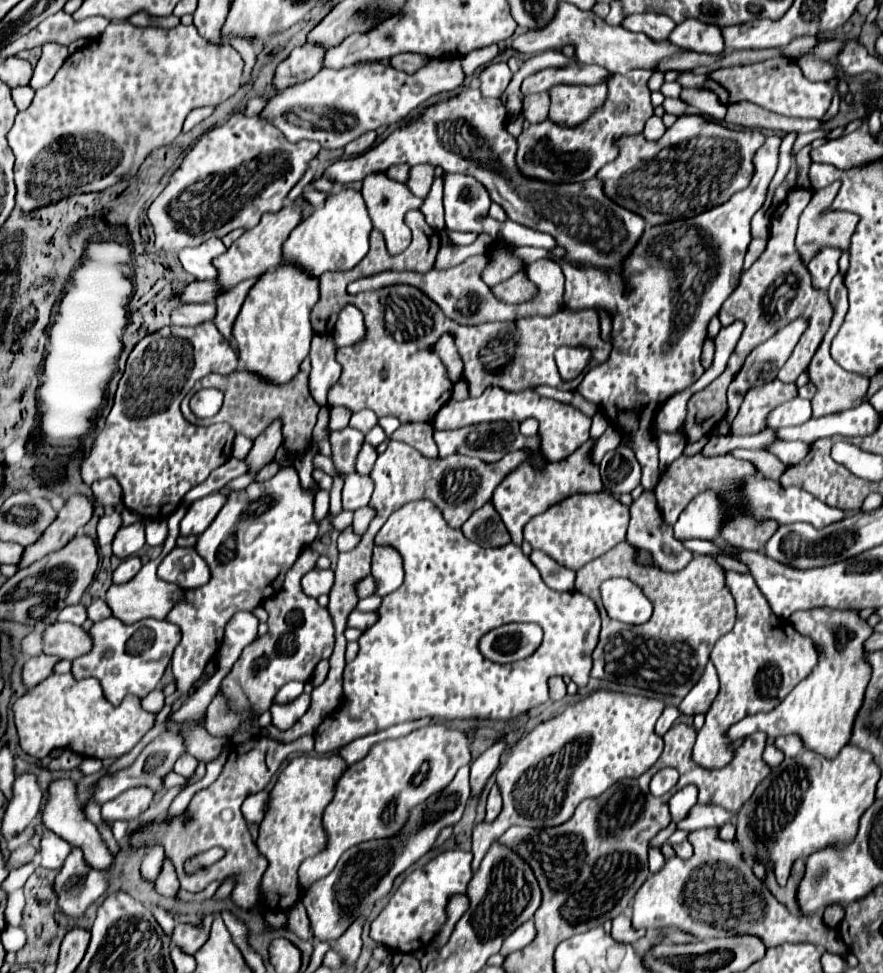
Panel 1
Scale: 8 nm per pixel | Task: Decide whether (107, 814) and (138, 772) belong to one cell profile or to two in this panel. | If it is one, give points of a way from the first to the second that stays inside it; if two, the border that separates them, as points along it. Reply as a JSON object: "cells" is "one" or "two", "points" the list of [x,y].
{"cells":"two","points":[[102,805],[122,795],[126,790],[137,787],[151,788],[155,794]]}

